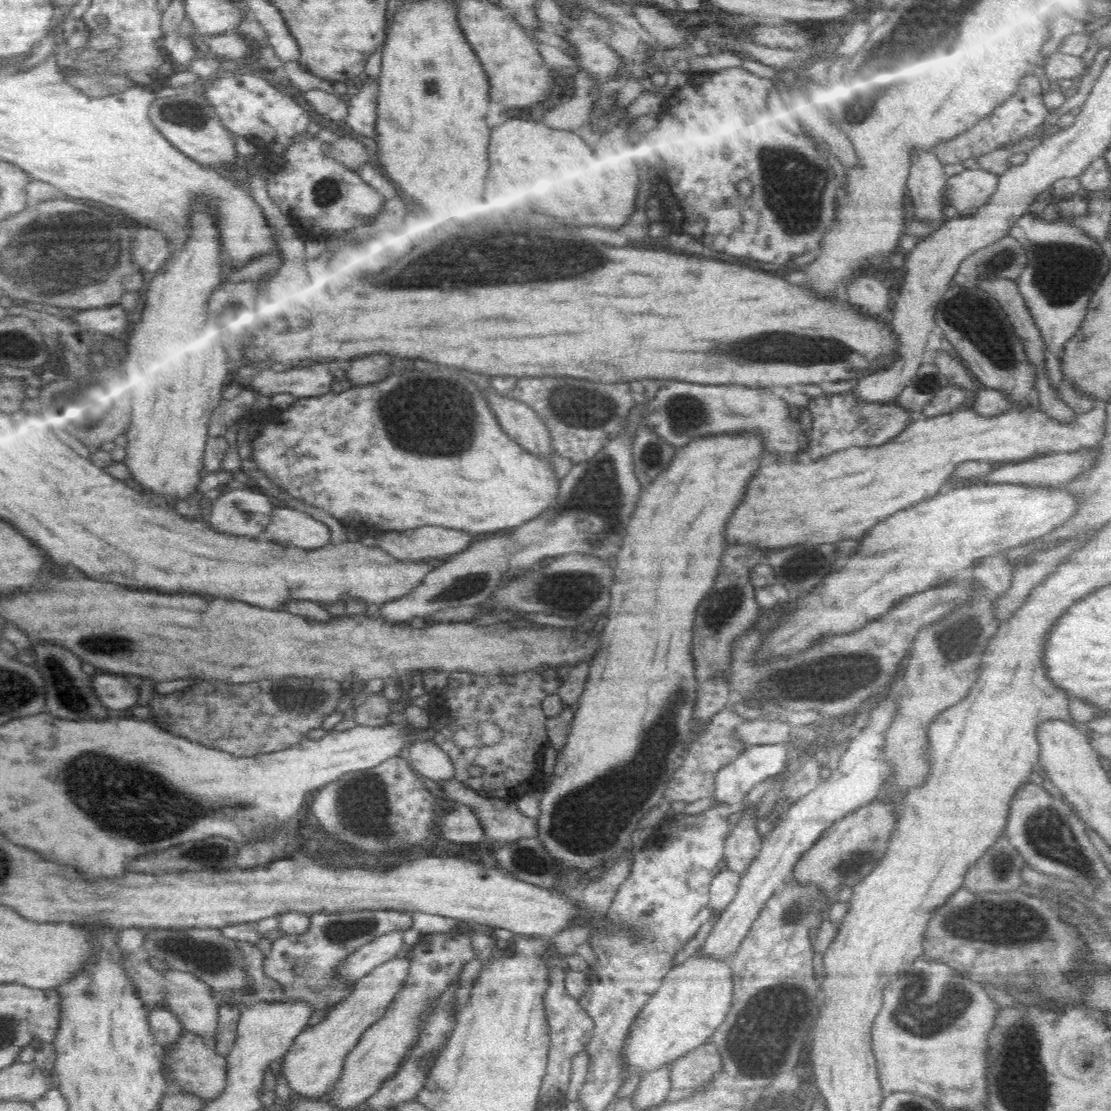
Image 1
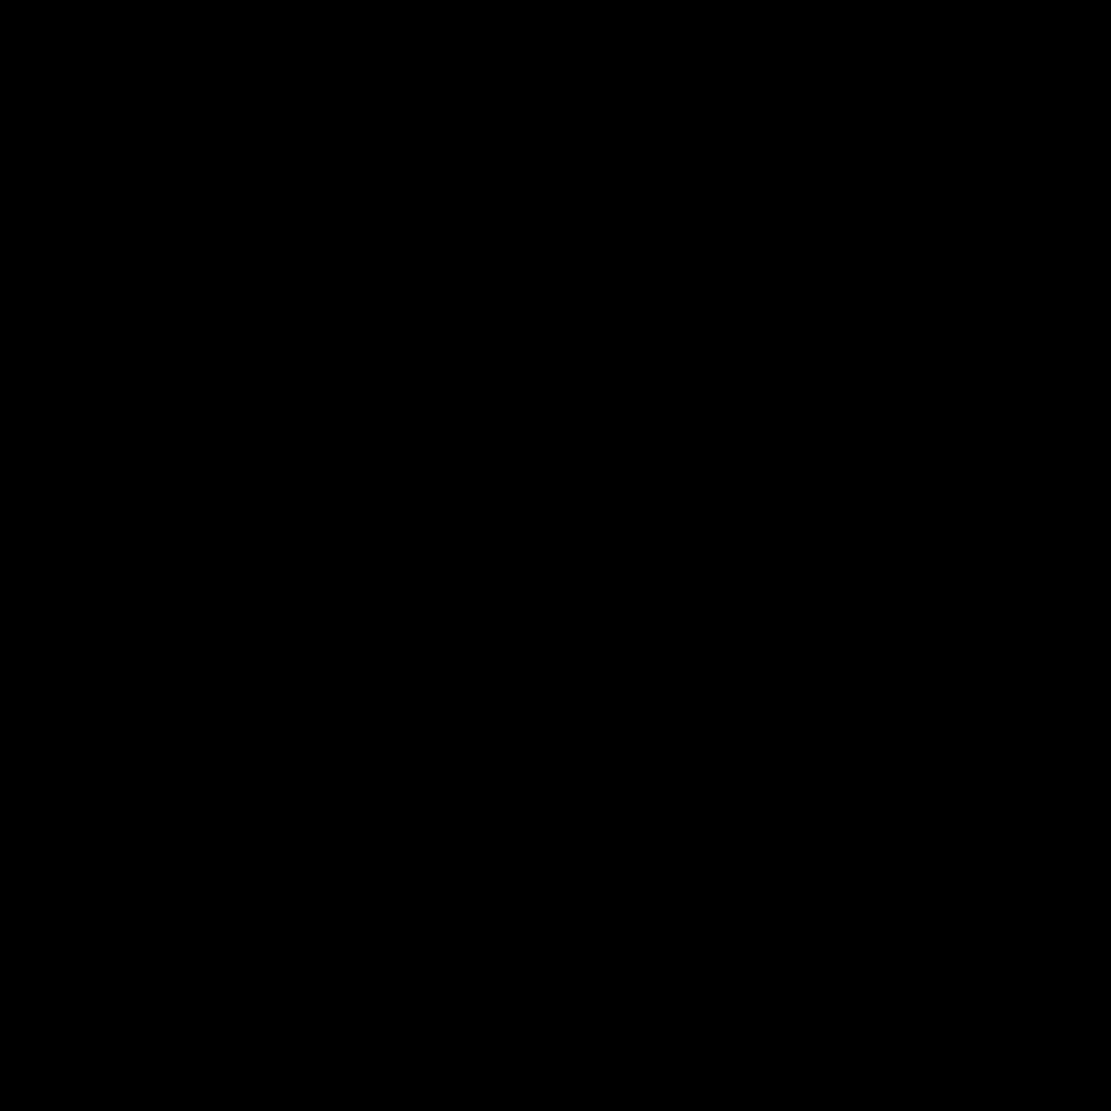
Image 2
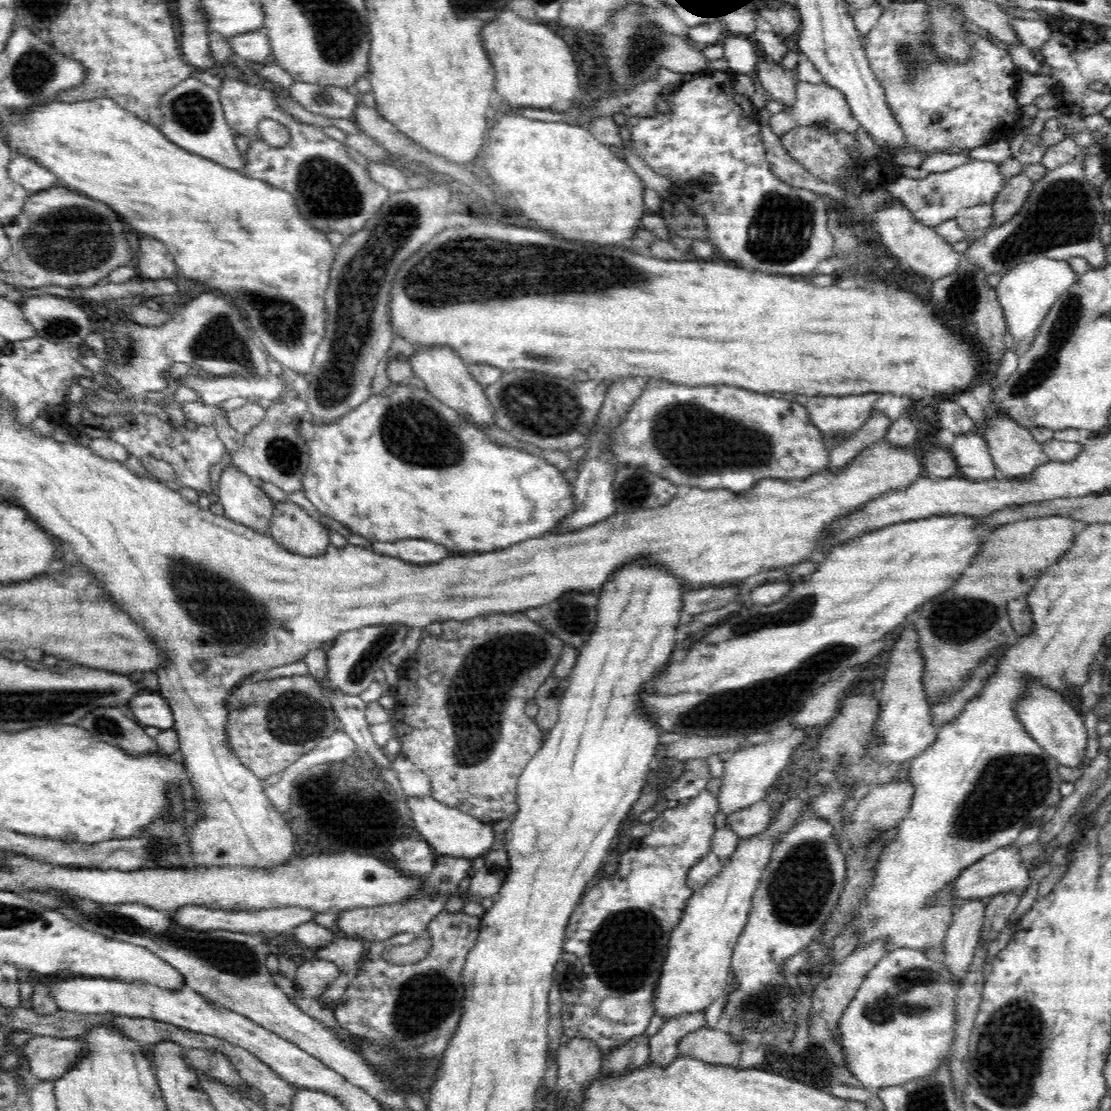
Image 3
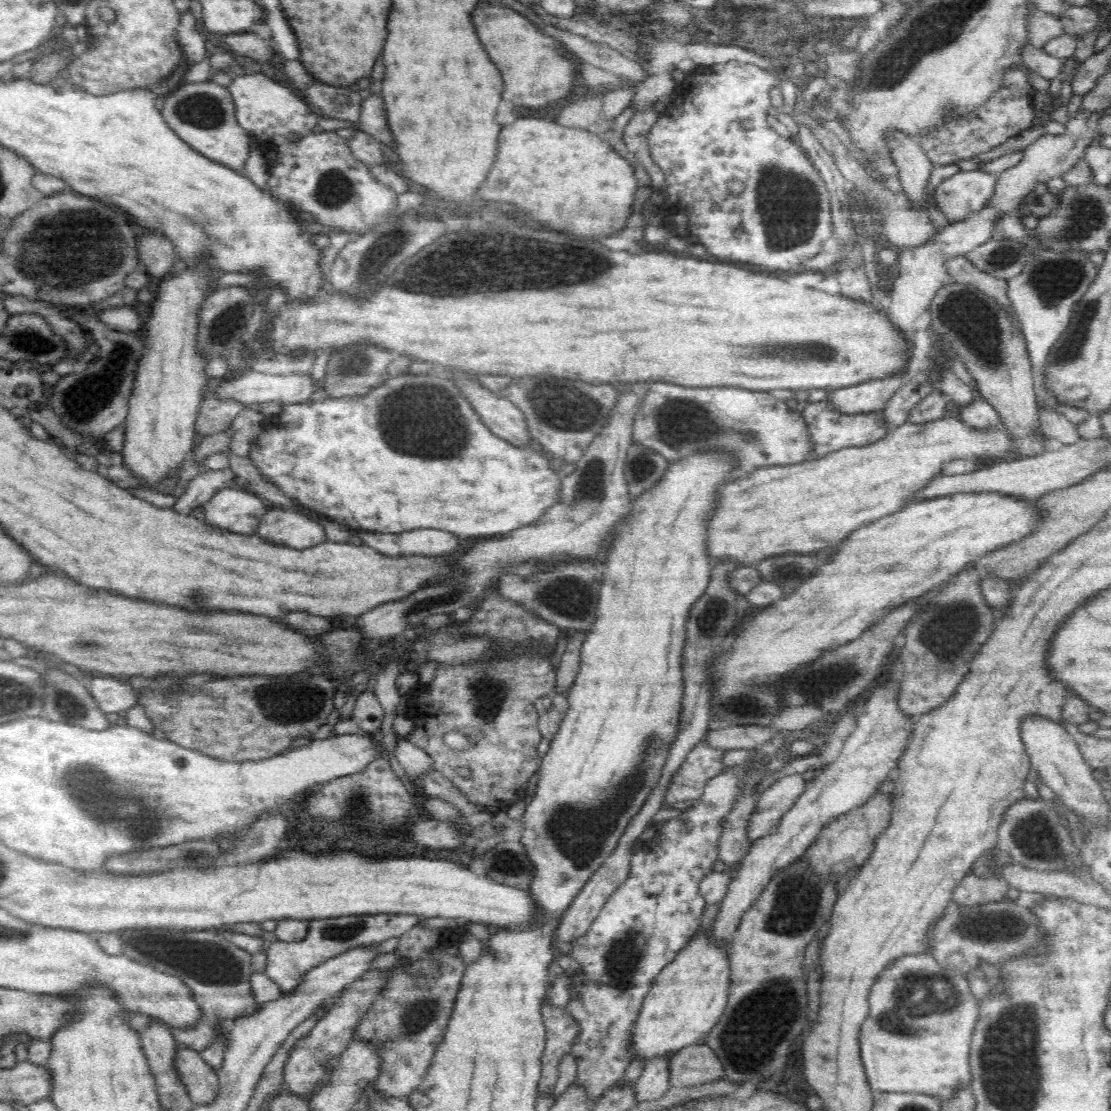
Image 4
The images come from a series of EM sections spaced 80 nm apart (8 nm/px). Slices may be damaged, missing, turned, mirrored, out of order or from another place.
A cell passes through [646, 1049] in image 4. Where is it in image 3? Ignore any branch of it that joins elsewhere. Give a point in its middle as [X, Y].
[695, 974]

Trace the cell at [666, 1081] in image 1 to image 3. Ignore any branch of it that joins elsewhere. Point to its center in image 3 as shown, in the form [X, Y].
[663, 1045]

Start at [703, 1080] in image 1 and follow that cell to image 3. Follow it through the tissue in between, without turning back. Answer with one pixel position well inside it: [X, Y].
[707, 1044]

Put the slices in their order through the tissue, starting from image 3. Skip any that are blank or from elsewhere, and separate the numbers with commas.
3, 4, 1

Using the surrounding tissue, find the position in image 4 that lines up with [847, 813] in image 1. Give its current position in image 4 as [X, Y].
[839, 816]

